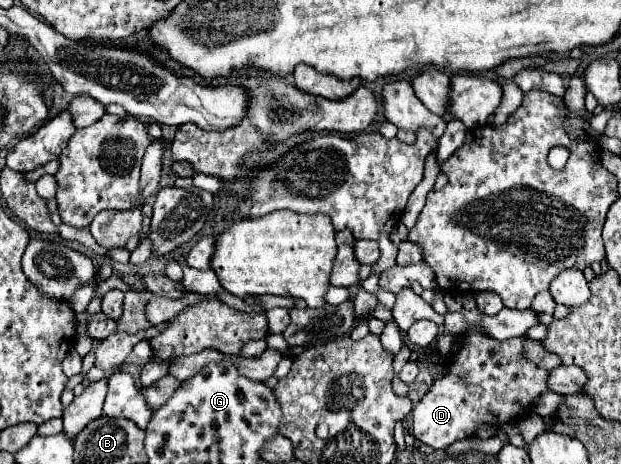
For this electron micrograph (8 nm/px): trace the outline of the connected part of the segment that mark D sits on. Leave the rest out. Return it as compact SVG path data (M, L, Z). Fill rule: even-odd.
M473 330L473 334L469 332L461 338L461 350L453 356L449 372L435 380L425 398L413 406L413 436L431 448L447 448L471 436L481 424L503 426L529 412L533 400L549 388L547 370L537 368L521 356L523 340L511 338L497 342L481 330Z

